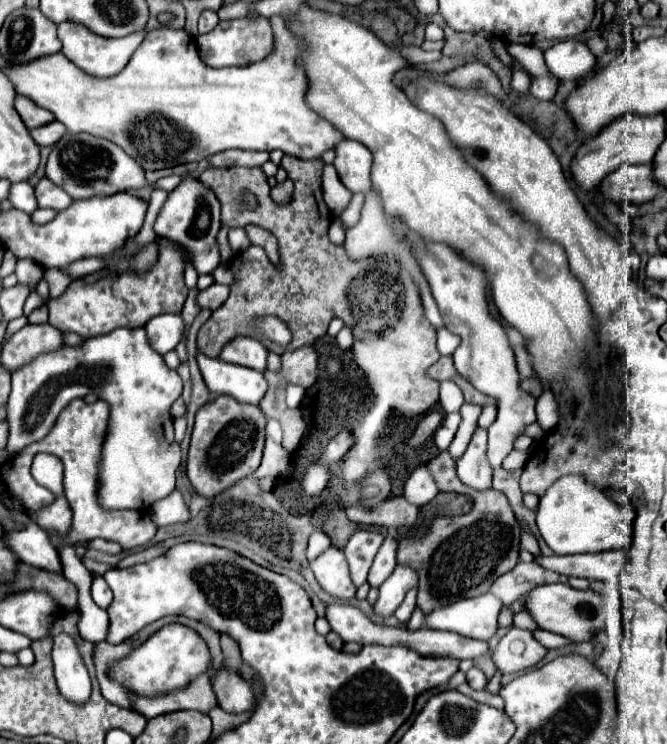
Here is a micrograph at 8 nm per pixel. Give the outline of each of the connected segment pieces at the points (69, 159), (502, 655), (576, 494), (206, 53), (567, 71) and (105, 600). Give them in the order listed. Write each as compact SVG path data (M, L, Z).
M67 132L51 150L47 160L47 178L61 186L69 196L75 200L79 198L93 198L93 196L111 196L125 190L137 190L147 186L147 180L143 176L143 168L129 160L117 144L97 138L91 134L73 134Z
M509 628L509 632L499 640L491 658L497 670L503 674L513 674L535 666L545 656L545 652L547 650L533 638L531 632Z
M563 476L559 478L549 492L539 500L537 508L537 526L547 542L547 546L557 555L587 554L587 552L607 552L607 550L623 550L629 548L633 540L633 504L625 492L601 492L591 484L585 484L581 476Z
M257 16L255 20L237 18L237 20L225 20L215 26L215 30L197 36L197 50L203 64L211 68L225 68L225 66L247 66L265 60L273 52L273 30L271 22L263 16Z
M563 40L545 50L545 62L557 80L571 82L587 78L593 72L597 58L591 54L585 42Z
M101 576L93 580L93 600L103 610L107 610L109 604L113 602L113 592L111 592L111 588L107 586L107 582Z

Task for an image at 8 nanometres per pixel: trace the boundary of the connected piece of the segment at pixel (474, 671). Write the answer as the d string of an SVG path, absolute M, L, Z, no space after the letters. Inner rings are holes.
M471 668L471 670L467 672L467 682L469 682L471 688L483 690L485 684L487 684L487 678L485 678L485 674L483 674L479 668Z

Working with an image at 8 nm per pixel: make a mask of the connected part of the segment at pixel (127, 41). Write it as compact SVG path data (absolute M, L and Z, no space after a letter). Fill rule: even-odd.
M61 22L59 28L57 28L57 36L63 44L61 52L75 66L79 66L83 72L87 72L91 76L97 76L97 78L107 78L107 76L113 76L113 74L121 72L127 66L133 52L137 50L137 46L143 42L145 34L147 34L147 30L139 30L139 32L133 32L129 36L125 36L125 38L103 38L103 36L95 36L95 32L87 30L81 24L75 24L75 22Z

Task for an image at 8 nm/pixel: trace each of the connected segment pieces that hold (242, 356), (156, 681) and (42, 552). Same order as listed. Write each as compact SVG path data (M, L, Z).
M243 336L233 338L223 346L219 358L231 364L249 366L261 372L265 372L267 368L267 348L257 338L243 338Z
M169 624L163 626L159 632L155 632L143 646L133 650L129 658L119 660L113 666L113 678L135 694L157 696L177 688L185 688L193 678L207 672L209 664L211 656L199 634L187 626Z
M29 522L29 526L23 530L5 530L3 540L21 562L51 572L61 572L61 560L55 546L51 544L47 532L43 528L37 528L37 524Z

